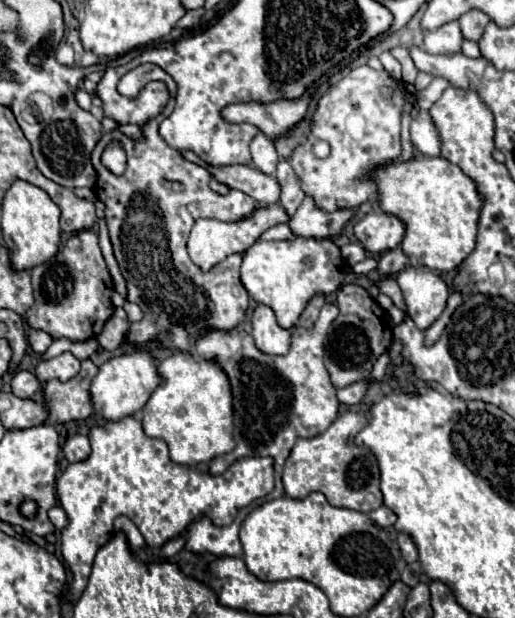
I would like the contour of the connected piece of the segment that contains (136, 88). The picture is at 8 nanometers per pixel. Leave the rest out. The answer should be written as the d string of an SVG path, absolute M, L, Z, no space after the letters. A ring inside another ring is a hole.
M141 64L129 70L117 84L117 92L127 98L137 98L149 84L161 80L169 88L169 102L161 116L151 118L141 126L143 140L133 140L119 130L105 132L91 152L93 168L97 170L97 198L107 206L105 220L111 234L111 244L121 272L127 280L127 300L135 302L143 310L143 320L131 324L129 338L141 346L149 340L159 340L165 348L193 350L193 336L201 328L225 328L239 326L249 306L249 294L239 280L241 254L227 256L221 264L203 272L185 254L187 236L195 218L219 218L232 222L251 214L257 202L239 190L231 190L227 196L219 196L209 188L213 176L209 170L197 164L189 164L179 150L161 140L157 128L159 120L171 114L175 104L177 86L173 78L155 64ZM109 140L119 140L127 152L127 170L123 176L109 176L109 170L101 164L101 152Z

